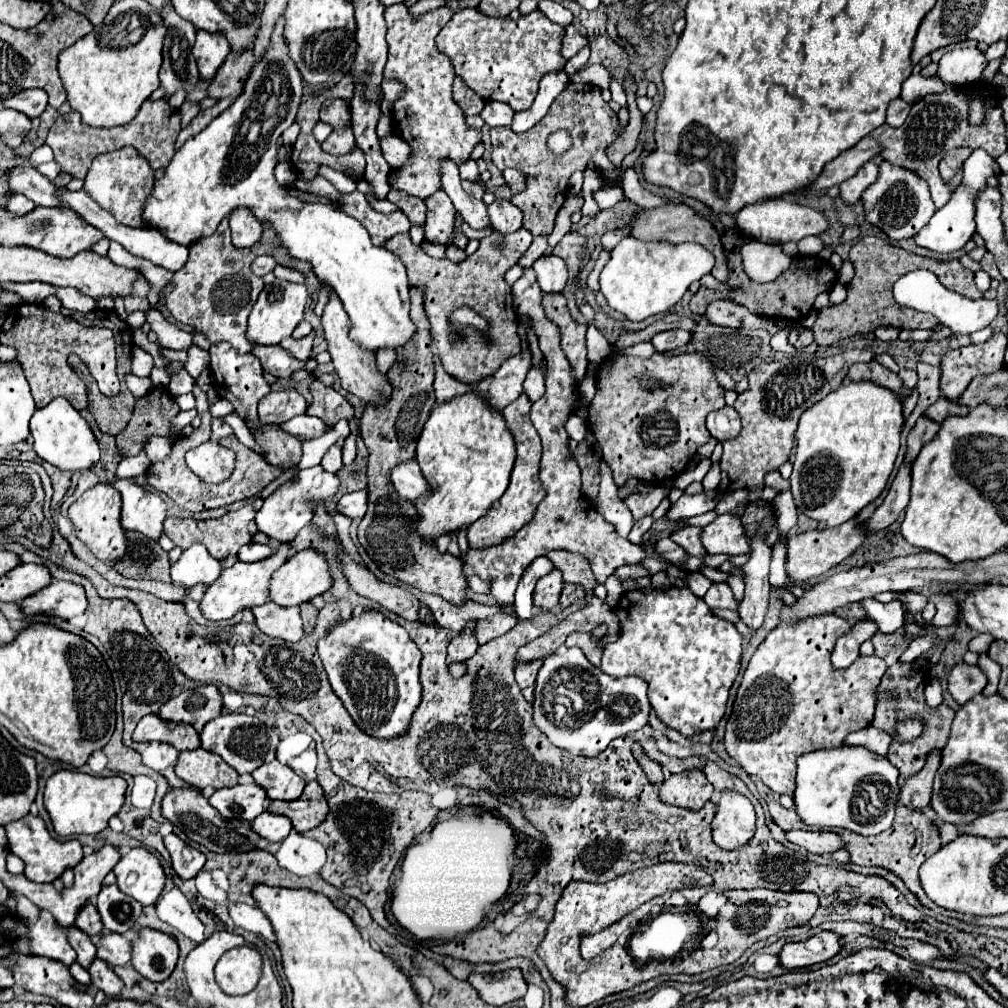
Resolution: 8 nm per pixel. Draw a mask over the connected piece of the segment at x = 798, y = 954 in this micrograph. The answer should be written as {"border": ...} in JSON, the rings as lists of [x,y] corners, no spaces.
{"border":[[[819,931],[807,941],[785,943],[783,949],[779,951],[779,965],[787,971],[811,967],[815,963],[829,961],[839,953],[839,949],[841,949],[839,935],[831,931]]]}

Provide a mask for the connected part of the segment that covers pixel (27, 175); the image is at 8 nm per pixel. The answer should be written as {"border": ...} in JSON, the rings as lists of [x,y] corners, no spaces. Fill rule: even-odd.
{"border":[[[23,165],[13,169],[7,175],[7,181],[15,193],[23,193],[27,199],[31,199],[35,205],[43,207],[69,207],[57,197],[55,185],[43,177],[35,167]]]}

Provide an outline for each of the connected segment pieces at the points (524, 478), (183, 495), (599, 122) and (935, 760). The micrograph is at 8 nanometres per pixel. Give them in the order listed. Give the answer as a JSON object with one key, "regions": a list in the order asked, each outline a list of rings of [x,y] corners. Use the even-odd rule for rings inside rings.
{"regions":[[[[523,393],[519,399],[515,399],[509,407],[505,407],[501,411],[501,415],[507,423],[507,429],[511,431],[511,435],[515,439],[517,459],[515,459],[515,467],[511,473],[511,483],[509,483],[507,491],[503,493],[503,497],[499,499],[499,503],[495,503],[495,507],[491,507],[491,511],[483,519],[479,519],[479,523],[473,523],[467,529],[467,541],[469,541],[471,549],[485,549],[485,547],[493,547],[493,545],[499,545],[499,543],[511,539],[523,525],[527,525],[531,521],[531,517],[535,515],[535,509],[539,507],[539,503],[545,497],[545,489],[539,479],[541,439],[529,419],[529,409],[531,409],[531,401]]],[[[195,385],[193,389],[193,395],[197,399],[197,411],[199,411],[199,417],[201,417],[201,427],[195,429],[189,437],[177,437],[173,441],[173,447],[171,447],[171,453],[167,459],[159,461],[159,463],[153,463],[149,469],[147,469],[147,485],[155,487],[157,491],[165,493],[167,497],[171,497],[181,509],[187,509],[191,513],[197,513],[197,511],[205,511],[205,509],[215,509],[215,507],[223,507],[223,505],[231,505],[235,501],[241,501],[241,499],[247,499],[247,497],[253,497],[253,495],[259,495],[273,479],[277,479],[283,471],[279,471],[279,467],[271,467],[271,463],[267,463],[261,455],[257,455],[255,451],[247,449],[245,445],[241,445],[237,441],[237,437],[227,437],[227,439],[221,439],[219,443],[223,447],[229,447],[237,453],[237,465],[235,465],[235,475],[231,475],[229,481],[221,483],[221,485],[207,485],[203,483],[197,475],[193,475],[185,463],[185,453],[193,447],[199,447],[201,443],[207,443],[211,439],[211,413],[209,413],[209,403],[207,403],[207,395]]],[[[569,83],[565,91],[553,101],[547,115],[533,129],[525,133],[513,133],[511,127],[491,129],[493,165],[501,171],[505,167],[513,167],[525,175],[525,193],[515,195],[511,203],[515,203],[515,207],[523,211],[523,227],[531,231],[533,237],[549,235],[553,231],[555,215],[567,197],[567,181],[573,171],[584,171],[589,165],[595,167],[605,179],[615,179],[617,171],[611,171],[611,163],[607,163],[607,155],[603,155],[603,151],[607,143],[613,143],[617,139],[617,125],[619,119],[603,101],[599,87]],[[557,129],[569,131],[573,145],[571,151],[553,157],[553,153],[547,147],[547,137]]],[[[935,751],[935,755],[927,755],[927,767],[923,767],[923,771],[915,775],[915,779],[907,779],[905,785],[901,787],[901,793],[899,793],[901,805],[913,811],[921,811],[929,805],[931,791],[933,791],[933,777],[939,767],[939,761],[941,761],[939,751]]]]}

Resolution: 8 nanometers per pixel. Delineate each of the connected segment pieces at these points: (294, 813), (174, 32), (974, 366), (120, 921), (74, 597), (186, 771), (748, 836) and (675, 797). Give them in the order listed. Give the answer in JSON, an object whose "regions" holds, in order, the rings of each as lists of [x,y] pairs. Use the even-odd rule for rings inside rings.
{"regions":[[[[309,781],[299,799],[287,801],[287,803],[271,801],[267,811],[289,817],[295,831],[303,833],[303,831],[309,831],[309,829],[317,827],[319,823],[323,823],[323,819],[327,815],[327,801],[323,799],[323,789],[319,787],[319,783]]],[[[171,7],[163,9],[159,15],[167,27],[163,41],[163,65],[159,71],[161,87],[167,91],[167,97],[179,89],[189,93],[199,85],[197,65],[191,55],[191,47],[195,43],[195,27],[181,19]]],[[[997,333],[987,343],[947,351],[941,359],[941,395],[949,401],[957,401],[975,375],[999,371],[999,367],[1003,367],[1005,347],[1007,337]]],[[[117,885],[103,887],[97,895],[97,911],[101,913],[105,929],[111,933],[125,933],[129,931],[137,917],[141,915],[141,903],[123,895]]],[[[53,579],[47,587],[37,591],[35,595],[29,595],[27,599],[19,601],[17,605],[21,613],[25,613],[27,617],[35,613],[43,613],[49,617],[71,619],[85,611],[87,597],[81,585]]],[[[203,749],[179,753],[175,775],[195,789],[203,789],[207,785],[213,789],[233,787],[237,785],[239,777],[235,769],[231,769],[223,759],[219,759],[219,755]]],[[[723,791],[713,819],[713,841],[725,849],[735,851],[747,845],[755,835],[755,811],[745,795]]],[[[691,769],[679,775],[671,775],[659,787],[659,799],[667,805],[699,811],[711,797],[713,787],[705,779],[701,769]]]]}

